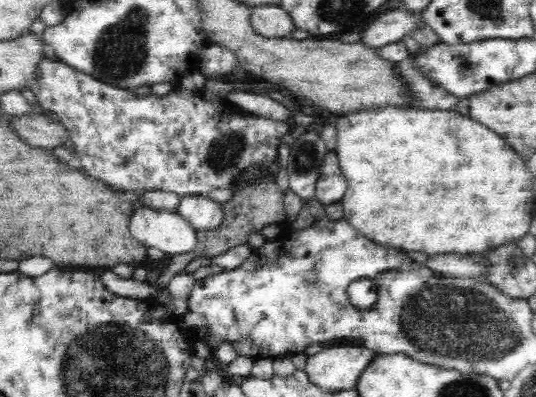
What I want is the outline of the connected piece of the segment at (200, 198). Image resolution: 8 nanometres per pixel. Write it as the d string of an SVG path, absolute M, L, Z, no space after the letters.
M182 195L178 199L176 213L180 214L195 230L214 230L222 224L220 203L207 195Z

